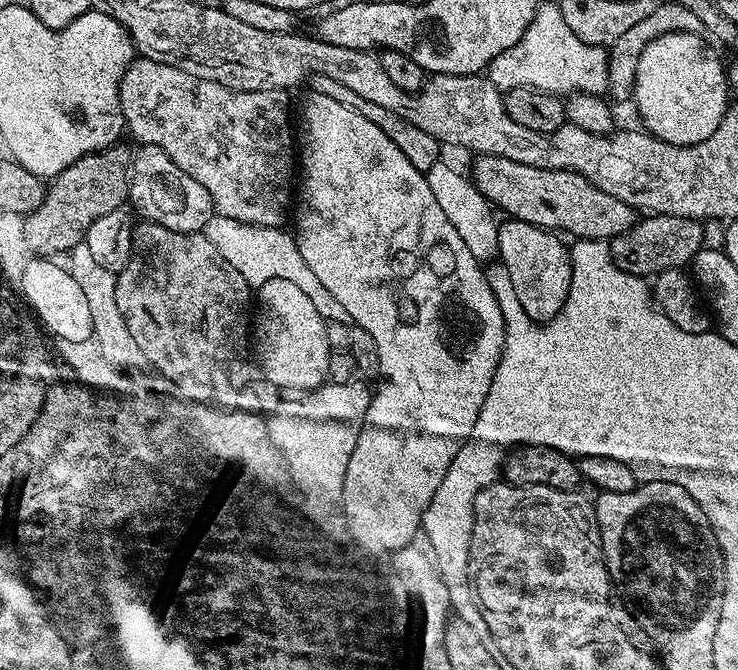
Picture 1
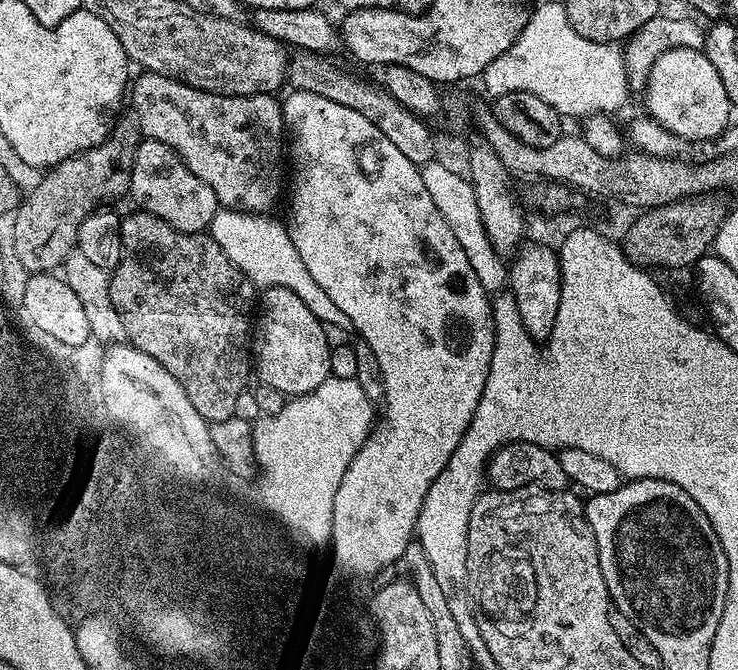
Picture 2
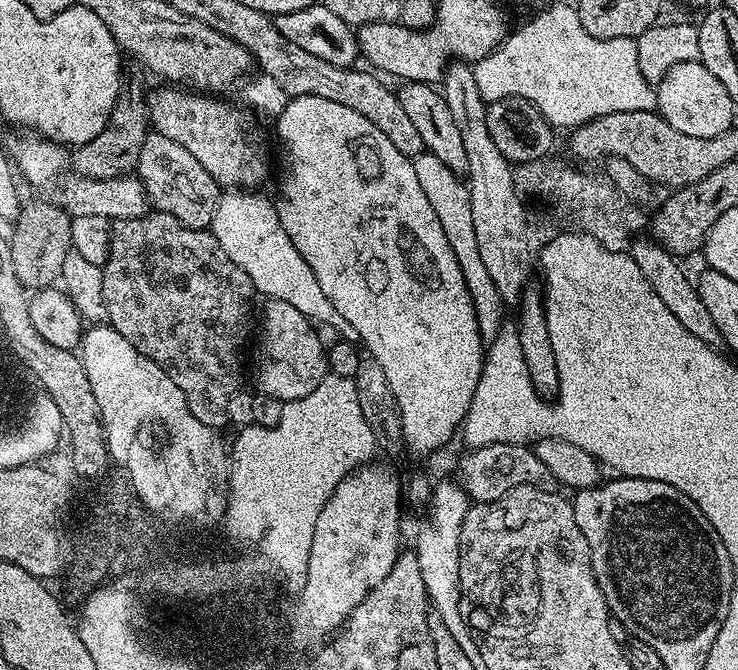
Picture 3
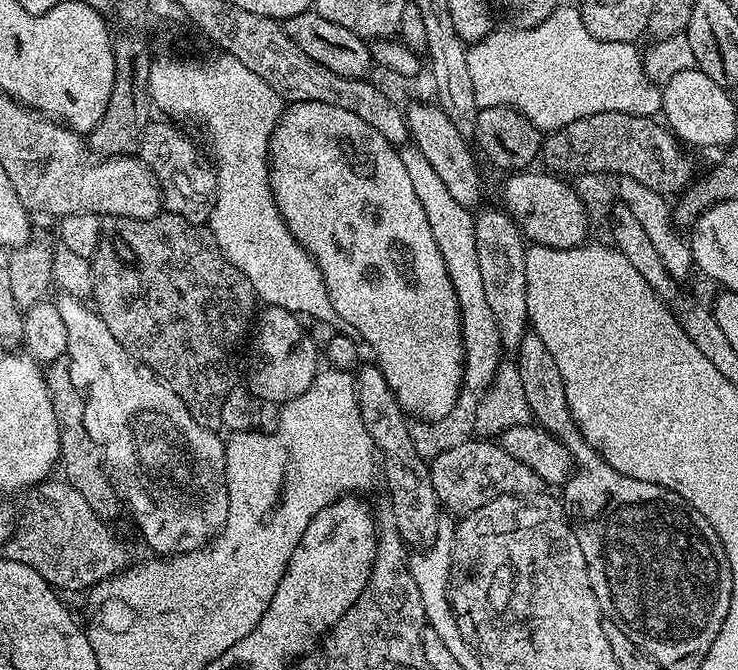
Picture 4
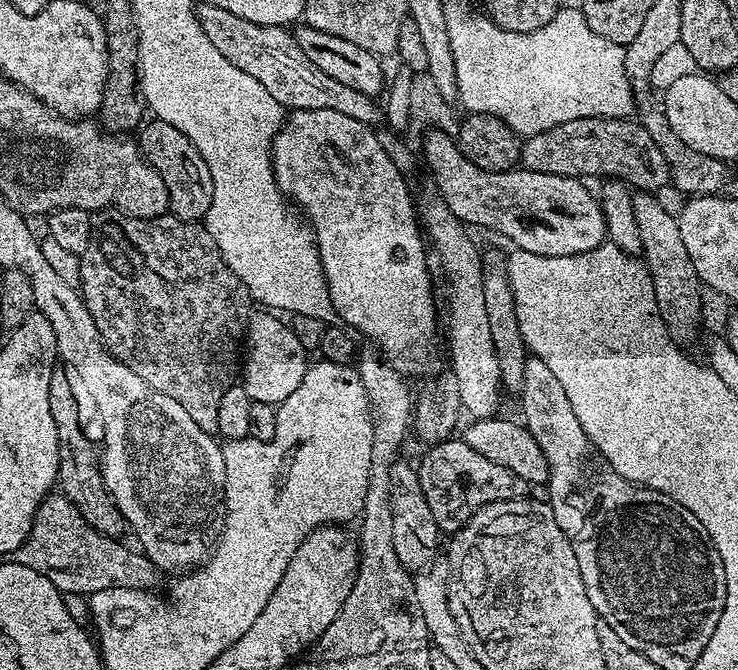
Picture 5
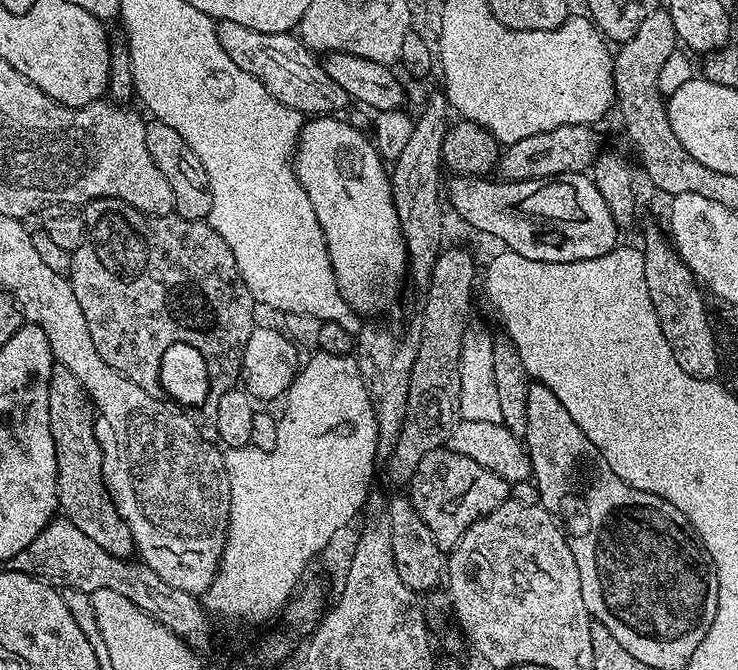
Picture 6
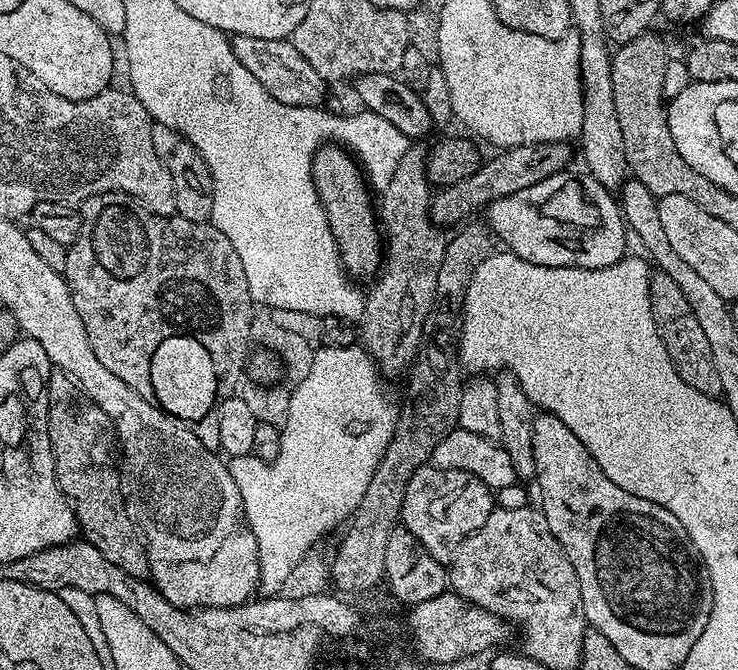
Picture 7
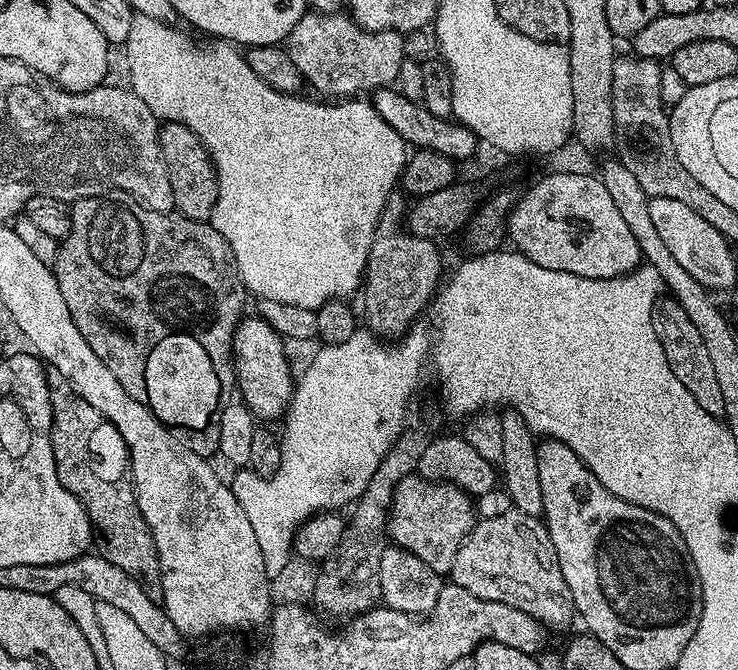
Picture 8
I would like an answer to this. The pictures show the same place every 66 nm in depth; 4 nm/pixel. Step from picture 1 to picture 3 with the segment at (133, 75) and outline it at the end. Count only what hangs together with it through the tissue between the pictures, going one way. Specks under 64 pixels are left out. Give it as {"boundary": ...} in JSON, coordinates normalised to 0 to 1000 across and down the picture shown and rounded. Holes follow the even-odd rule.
{"boundary":[[[217,128],[217,131],[210,137],[210,134],[202,136],[201,139],[201,184],[203,187],[205,196],[213,197],[214,200],[225,200],[225,206],[232,206],[236,212],[241,212],[241,218],[249,219],[251,224],[257,224],[257,230],[263,230],[263,236],[268,236],[268,242],[274,242],[274,248],[279,254],[279,260],[285,260],[290,266],[290,272],[297,275],[299,282],[304,284],[347,284],[354,278],[352,273],[363,263],[363,227],[358,222],[358,209],[352,204],[352,197],[347,193],[347,178],[348,172],[346,169],[337,167],[337,163],[331,158],[324,158],[325,161],[318,161],[314,155],[306,155],[298,149],[298,146],[291,146],[285,140],[267,140],[260,134],[248,134],[238,128]]]}

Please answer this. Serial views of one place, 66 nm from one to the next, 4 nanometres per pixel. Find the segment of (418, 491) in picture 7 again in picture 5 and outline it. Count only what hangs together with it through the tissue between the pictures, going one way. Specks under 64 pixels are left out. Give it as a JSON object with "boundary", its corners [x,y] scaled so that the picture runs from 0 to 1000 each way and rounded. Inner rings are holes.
{"boundary":[[[608,654],[587,663],[579,670],[580,676],[566,691],[572,734],[577,737],[577,749],[583,754],[583,767],[588,767],[588,779],[596,787],[598,796],[617,797],[634,775],[653,755],[668,752],[676,746],[698,746],[709,742],[713,724],[686,696],[675,696],[675,690],[667,690],[648,672],[641,672],[626,654]]]}

